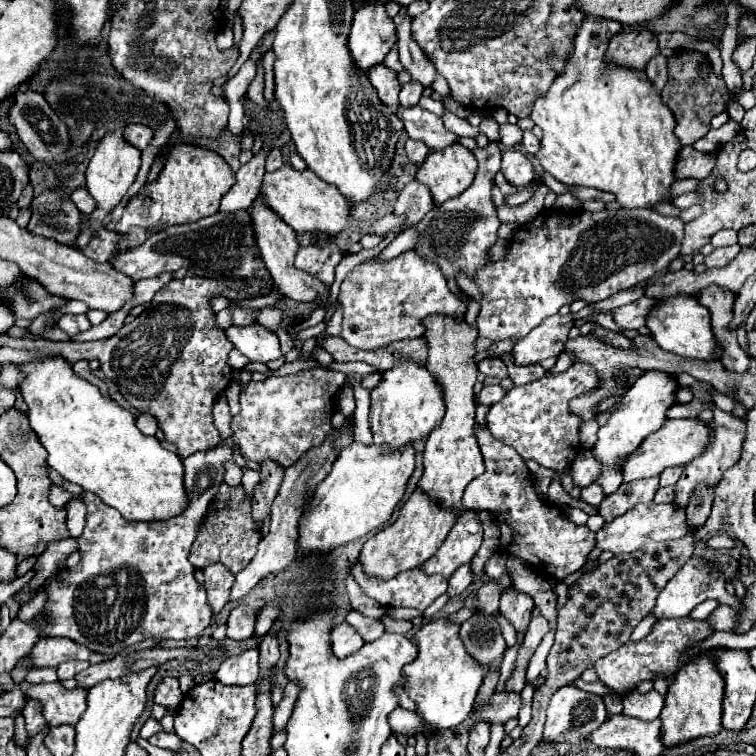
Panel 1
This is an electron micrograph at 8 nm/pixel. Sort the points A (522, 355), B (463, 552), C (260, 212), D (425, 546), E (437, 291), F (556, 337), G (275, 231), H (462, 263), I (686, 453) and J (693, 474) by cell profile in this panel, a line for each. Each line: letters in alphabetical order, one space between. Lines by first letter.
A F
B
C G
D
E
H
I
J

